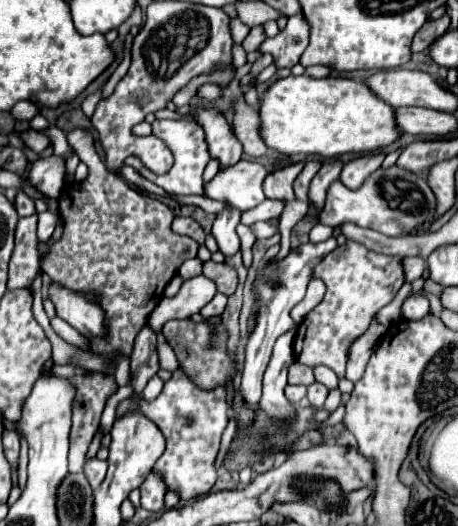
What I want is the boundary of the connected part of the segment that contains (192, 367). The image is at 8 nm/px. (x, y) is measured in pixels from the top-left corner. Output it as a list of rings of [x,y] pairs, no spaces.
[[[175,319],[175,321],[165,323],[163,335],[165,335],[167,343],[173,347],[181,369],[189,371],[189,377],[199,387],[211,389],[211,387],[217,387],[217,385],[225,385],[227,379],[233,377],[235,367],[233,367],[233,357],[225,349],[225,341],[227,341],[225,329],[219,329],[215,347],[209,347],[209,325],[207,323],[195,323],[191,319],[181,319],[181,321]]]

